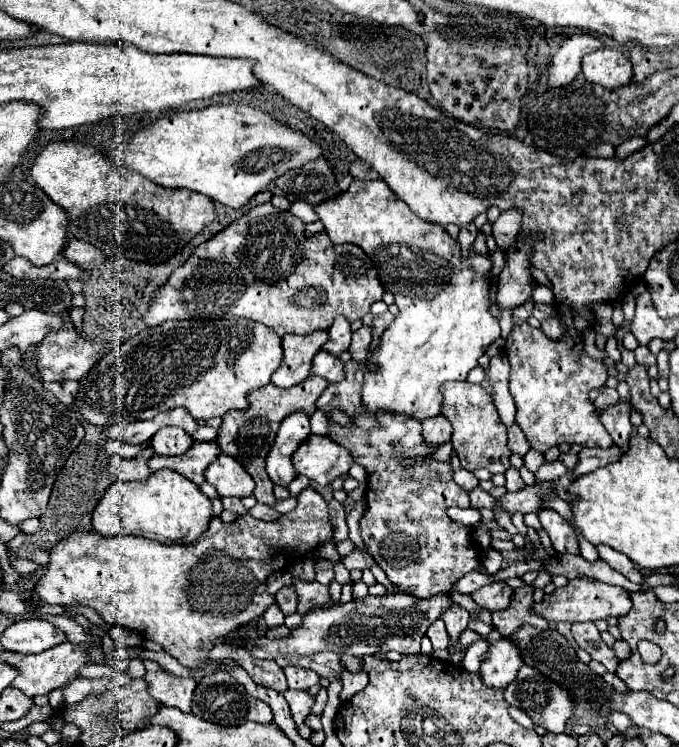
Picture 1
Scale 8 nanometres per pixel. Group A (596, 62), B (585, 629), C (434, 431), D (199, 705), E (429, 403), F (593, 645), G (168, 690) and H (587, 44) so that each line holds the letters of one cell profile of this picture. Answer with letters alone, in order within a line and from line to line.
A
B F
C
D
E
G
H

